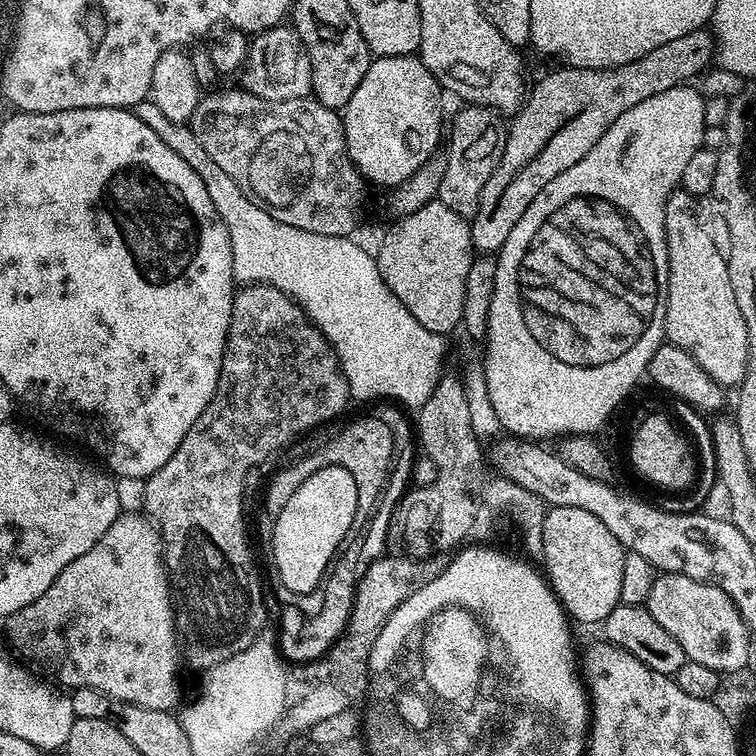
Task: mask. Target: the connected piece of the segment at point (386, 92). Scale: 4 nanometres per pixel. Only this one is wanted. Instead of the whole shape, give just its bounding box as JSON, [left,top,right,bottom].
[343,55,440,190]

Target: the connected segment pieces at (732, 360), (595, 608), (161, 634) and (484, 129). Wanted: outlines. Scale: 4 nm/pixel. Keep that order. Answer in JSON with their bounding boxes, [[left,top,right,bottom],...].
[[664,190,748,386],[543,507,625,625],[7,515,182,712],[438,104,507,218]]

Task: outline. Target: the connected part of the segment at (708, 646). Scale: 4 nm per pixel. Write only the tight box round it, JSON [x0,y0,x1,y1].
[646,574,749,674]

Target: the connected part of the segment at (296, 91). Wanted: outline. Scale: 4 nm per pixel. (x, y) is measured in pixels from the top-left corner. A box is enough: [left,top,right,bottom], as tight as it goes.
[242,26,312,102]

